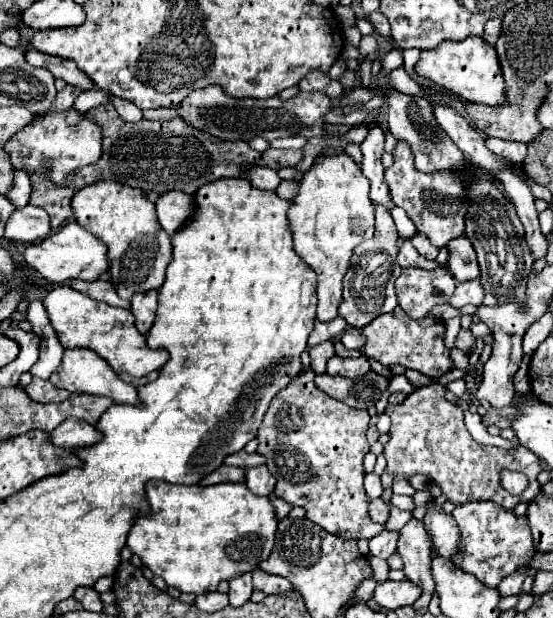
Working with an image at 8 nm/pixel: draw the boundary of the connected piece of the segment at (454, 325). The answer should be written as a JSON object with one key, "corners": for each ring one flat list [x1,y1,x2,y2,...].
{"corners":[[453,317,449,321,445,321,445,345,449,349,453,349,453,343,455,343,455,337,457,337,461,330,461,317]]}

